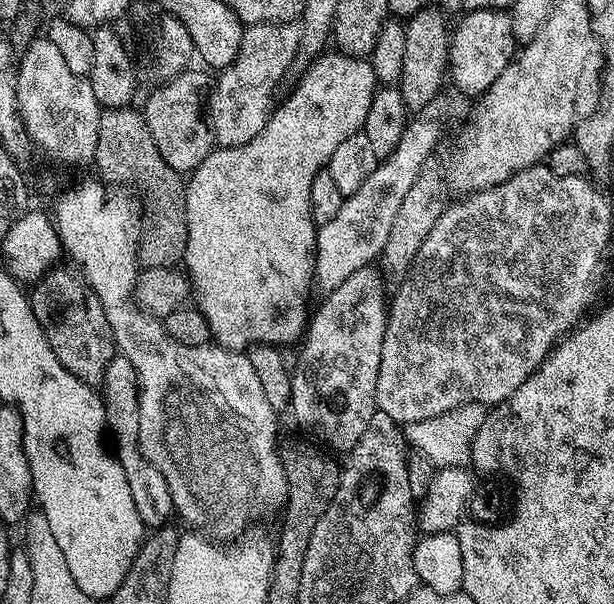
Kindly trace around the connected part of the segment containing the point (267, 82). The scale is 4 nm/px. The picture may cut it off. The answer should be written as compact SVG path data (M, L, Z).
M284 22L281 24L248 24L243 29L241 46L235 55L235 61L228 68L218 73L219 81L214 81L213 91L209 96L209 123L211 133L215 136L218 147L232 148L233 146L245 146L252 138L265 130L265 122L276 107L275 91L279 83L287 76L291 63L301 52L301 28L298 23Z

